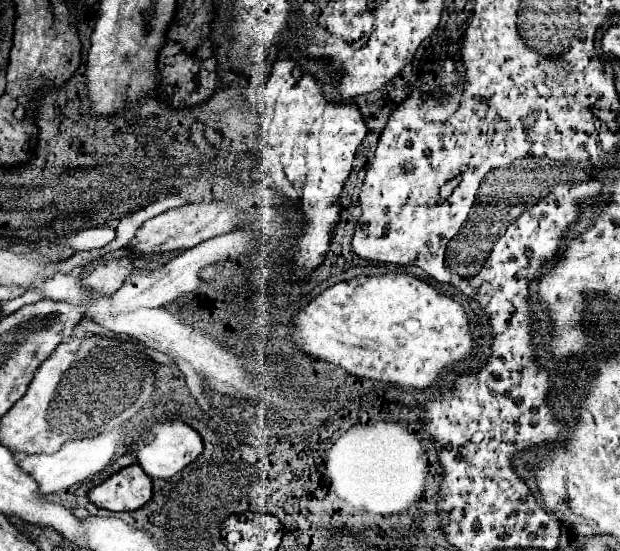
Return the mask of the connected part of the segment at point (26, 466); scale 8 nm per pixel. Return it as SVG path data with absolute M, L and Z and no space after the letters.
M108 430L104 434L98 434L94 438L82 438L82 440L70 440L62 446L60 452L52 454L52 456L30 456L30 458L22 458L20 468L34 478L34 482L38 484L38 492L40 494L50 494L56 490L62 490L66 486L72 484L82 484L84 480L92 478L94 474L98 474L100 470L104 470L112 458L114 458L114 430Z

